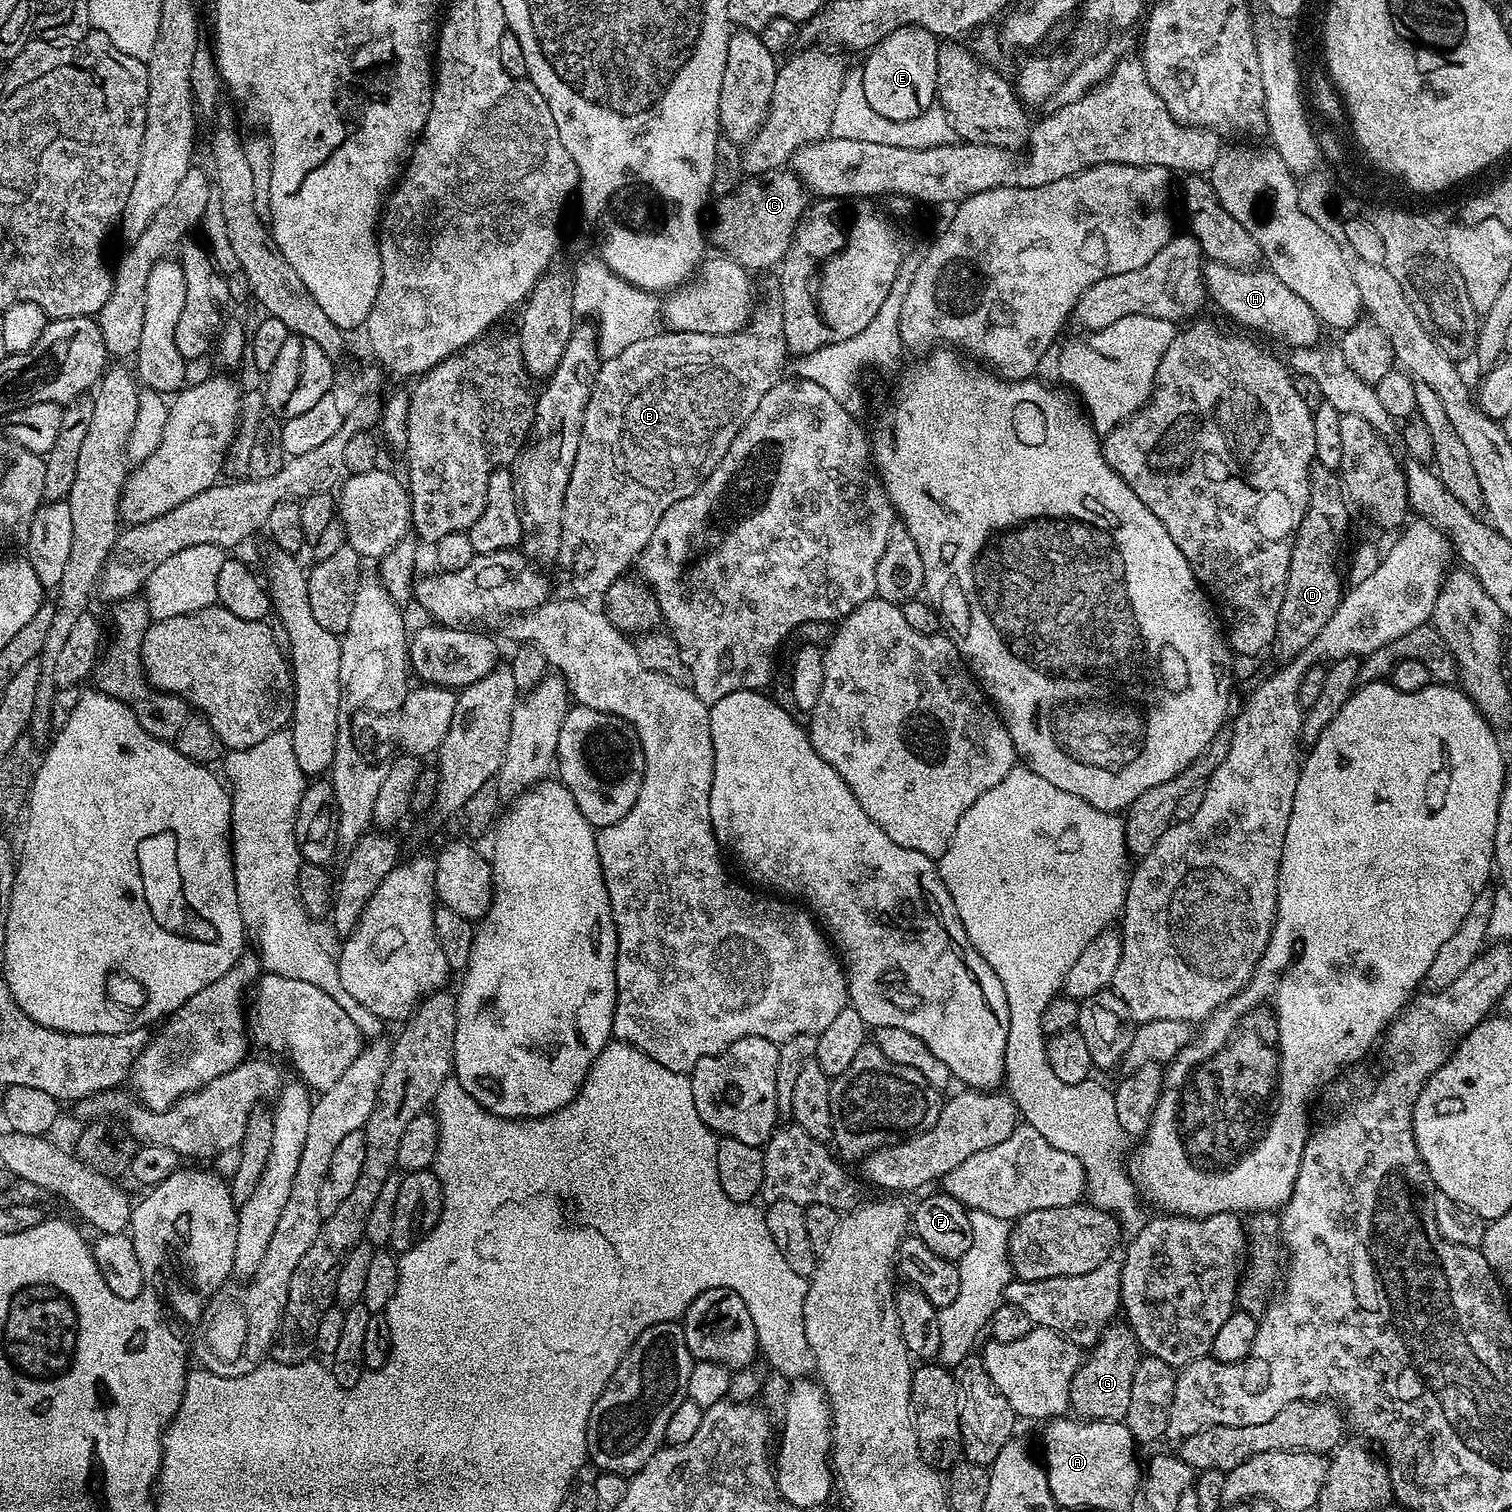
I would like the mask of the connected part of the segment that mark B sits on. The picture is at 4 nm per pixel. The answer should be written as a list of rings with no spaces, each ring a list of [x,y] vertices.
[[[772,294],[763,300],[764,297],[755,305],[748,325],[734,334],[715,336],[714,334],[664,330],[644,341],[631,343],[616,357],[610,357],[601,363],[600,369],[596,372],[596,380],[592,383],[590,402],[586,406],[586,418],[582,422],[582,438],[578,442],[574,470],[570,470],[570,486],[566,486],[566,498],[562,510],[562,542],[560,543],[558,564],[564,567],[565,574],[572,579],[572,588],[576,591],[573,593],[577,597],[599,597],[611,584],[627,573],[624,571],[631,564],[633,567],[634,561],[646,546],[646,542],[650,542],[650,534],[654,534],[654,526],[658,526],[658,518],[662,518],[662,514],[666,514],[666,510],[670,510],[670,506],[674,506],[674,502],[694,494],[694,490],[698,490],[698,486],[702,486],[702,482],[718,466],[718,462],[722,462],[726,450],[730,450],[730,442],[734,442],[734,438],[738,434],[738,430],[742,430],[746,418],[750,418],[750,414],[754,414],[758,402],[762,402],[762,398],[766,398],[768,391],[785,375],[784,363],[788,359],[790,360],[790,353],[782,322],[780,298],[779,295]]]

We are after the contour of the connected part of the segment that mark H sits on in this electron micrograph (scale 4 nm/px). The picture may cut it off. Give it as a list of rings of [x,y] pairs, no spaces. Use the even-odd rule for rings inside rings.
[[[1208,260],[1204,265],[1204,291],[1233,320],[1256,332],[1269,332],[1282,343],[1293,348],[1311,348],[1322,331],[1319,318],[1303,298],[1298,298],[1282,278],[1267,270],[1231,268],[1222,262]]]

